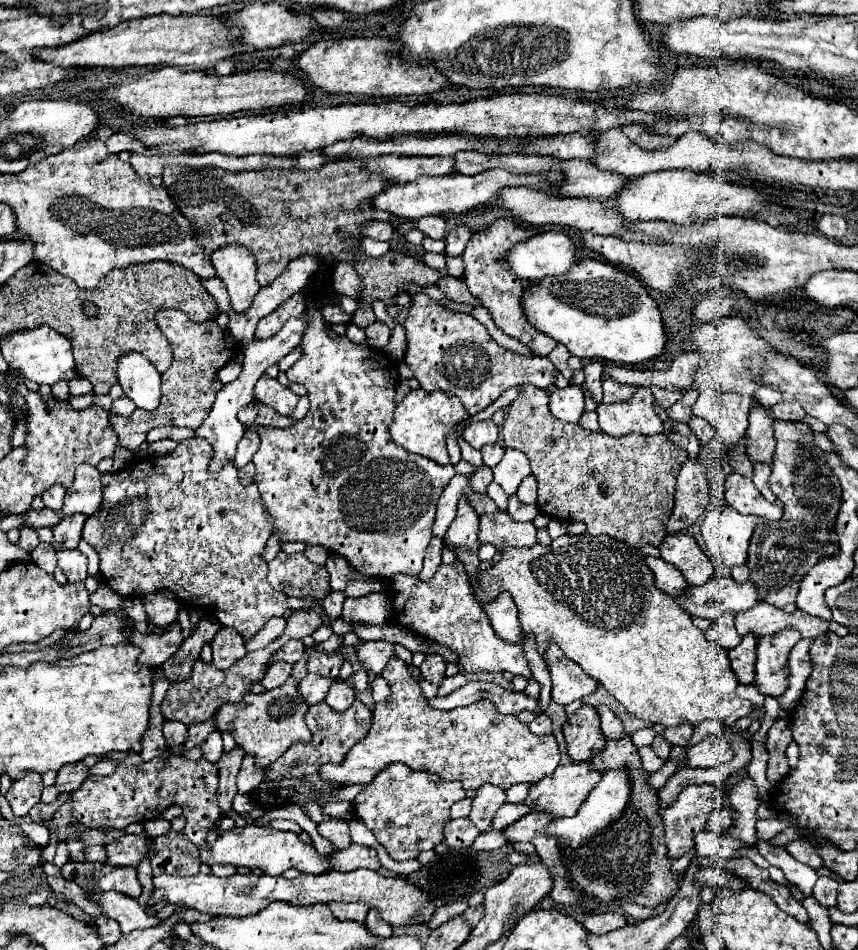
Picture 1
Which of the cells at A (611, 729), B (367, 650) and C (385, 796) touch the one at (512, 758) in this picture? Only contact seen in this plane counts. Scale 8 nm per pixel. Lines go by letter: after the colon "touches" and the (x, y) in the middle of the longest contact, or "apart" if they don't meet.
A: apart
B: touches (386, 663)
C: touches (418, 770)

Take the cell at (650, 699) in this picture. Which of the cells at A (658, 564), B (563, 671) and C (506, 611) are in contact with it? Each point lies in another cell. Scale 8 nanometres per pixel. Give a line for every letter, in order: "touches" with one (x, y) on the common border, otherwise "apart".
A: touches (653, 579)
B: touches (569, 658)
C: touches (514, 602)

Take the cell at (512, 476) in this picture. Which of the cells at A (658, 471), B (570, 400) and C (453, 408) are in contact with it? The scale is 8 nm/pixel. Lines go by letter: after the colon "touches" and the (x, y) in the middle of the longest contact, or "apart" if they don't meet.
A: touches (523, 453)
B: apart
C: apart

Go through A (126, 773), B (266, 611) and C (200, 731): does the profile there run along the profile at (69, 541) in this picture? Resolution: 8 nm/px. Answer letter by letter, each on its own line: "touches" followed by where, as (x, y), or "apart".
A: apart
B: touches (82, 528)
C: apart

